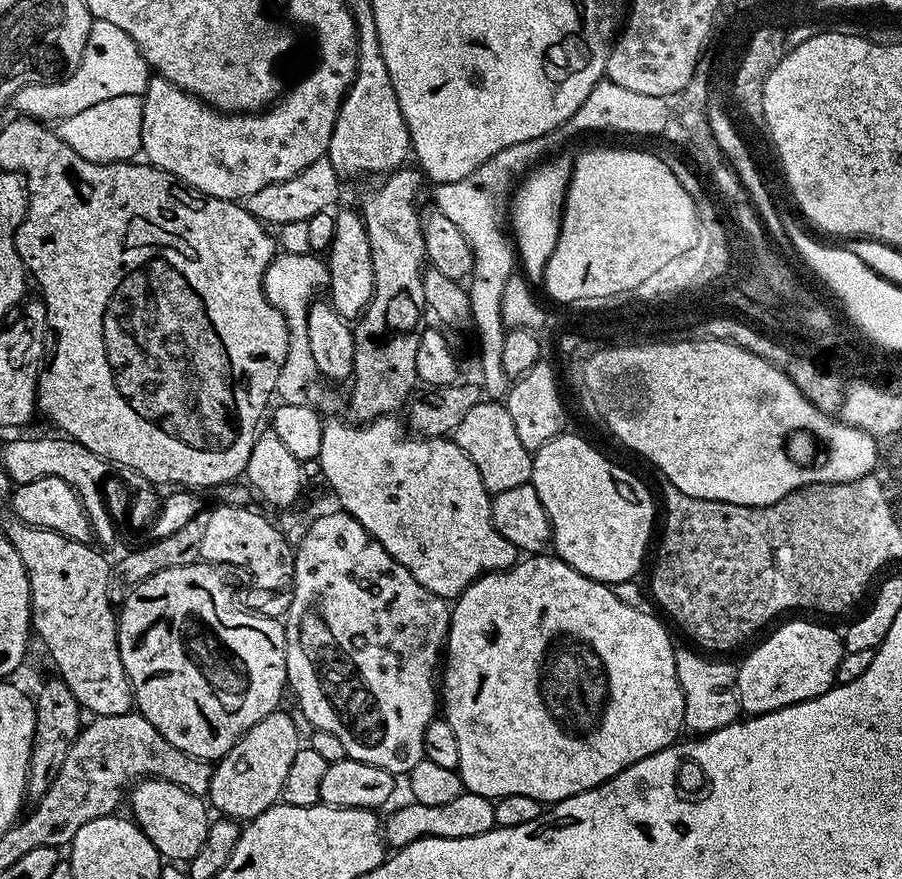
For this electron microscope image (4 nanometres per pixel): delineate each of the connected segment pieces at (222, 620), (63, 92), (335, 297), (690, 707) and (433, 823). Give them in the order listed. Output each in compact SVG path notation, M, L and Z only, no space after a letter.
M197 562L190 566L178 566L170 570L162 570L146 582L137 584L135 588L127 593L124 605L118 608L118 646L120 647L120 657L124 673L128 676L128 681L132 684L132 695L135 707L141 716L145 716L152 725L178 750L186 750L186 754L194 754L203 760L213 762L225 756L232 747L244 737L266 714L277 711L281 707L280 699L288 688L288 671L286 670L286 638L284 637L284 624L279 619L271 616L262 616L258 612L249 610L243 603L236 601L236 596L232 593L230 585L224 581L221 565L209 564L207 562Z
M95 20L83 48L82 62L74 74L66 80L50 84L24 86L9 100L9 109L17 115L28 115L43 123L56 124L109 98L141 97L148 88L151 77L152 70L134 40L114 23Z
M352 208L339 209L334 222L334 238L332 247L326 253L328 266L327 299L332 308L352 322L367 310L374 294L374 266L370 254L370 238L366 234L363 215Z
M676 648L676 673L684 695L685 729L692 734L707 734L736 723L742 712L740 697L736 695L737 665L723 664L720 658L707 660L706 657L699 656L704 654L688 648Z
M464 791L454 798L454 802L446 802L446 806L422 806L415 802L407 802L396 808L382 820L382 831L389 849L405 848L423 836L438 838L474 838L486 834L496 827L494 822L494 803L489 797Z

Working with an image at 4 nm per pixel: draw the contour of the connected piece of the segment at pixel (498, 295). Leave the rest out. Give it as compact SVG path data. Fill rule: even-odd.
M549 134L530 138L526 142L514 142L514 146L498 150L494 158L486 158L486 162L478 166L478 170L470 170L466 178L433 187L431 203L442 210L442 214L446 214L446 218L450 218L450 222L454 222L458 230L462 230L462 238L466 238L472 251L472 275L466 284L472 315L470 324L471 327L476 327L476 332L480 335L480 376L484 379L483 391L497 402L507 397L510 387L510 377L506 370L502 370L502 342L506 331L502 320L502 292L507 280L518 268L517 251L506 227L506 212L500 207L503 204L505 207L517 181L527 176L532 168L557 147L556 138Z

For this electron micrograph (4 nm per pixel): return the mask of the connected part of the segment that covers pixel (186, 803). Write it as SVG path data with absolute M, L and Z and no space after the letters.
M151 778L141 779L131 789L130 800L131 796L131 815L136 825L143 830L146 838L150 838L150 842L160 851L165 861L187 862L194 858L194 854L198 854L198 850L202 850L210 815L208 816L209 809L201 797L182 790L182 786L174 786L174 782Z

